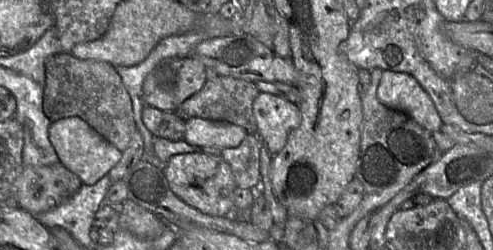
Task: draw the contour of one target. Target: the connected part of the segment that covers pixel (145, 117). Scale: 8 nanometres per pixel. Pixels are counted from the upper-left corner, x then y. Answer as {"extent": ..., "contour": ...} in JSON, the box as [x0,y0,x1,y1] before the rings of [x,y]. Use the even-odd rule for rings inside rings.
{"extent":[142,104,185,141],"contour":[[[146,104],[142,109],[142,120],[155,137],[171,141],[185,140],[185,121],[175,112],[163,111]]]}

